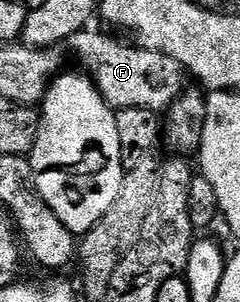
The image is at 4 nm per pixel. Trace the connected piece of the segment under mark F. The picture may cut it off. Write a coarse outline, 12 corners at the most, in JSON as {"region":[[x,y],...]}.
{"region":[[86,30],[67,41],[110,108],[164,113],[186,91],[162,52]]}

